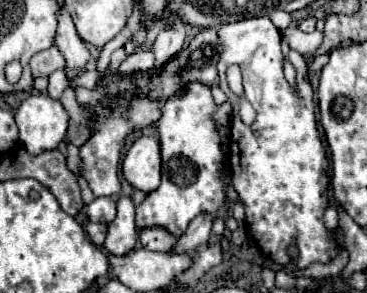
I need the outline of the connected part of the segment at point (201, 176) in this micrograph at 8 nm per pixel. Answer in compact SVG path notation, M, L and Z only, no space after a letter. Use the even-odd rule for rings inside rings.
M191 81L161 105L161 119L155 123L161 145L161 185L151 191L137 207L135 223L139 229L163 227L175 237L185 233L191 219L209 213L217 217L225 201L221 179L221 135L213 119L217 105L205 83Z

